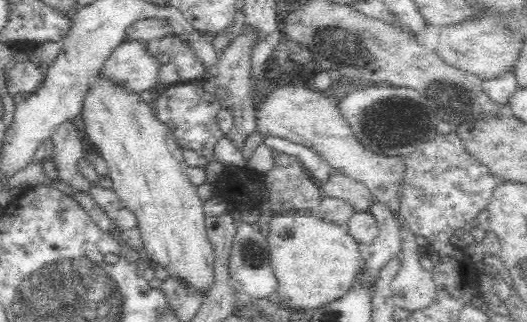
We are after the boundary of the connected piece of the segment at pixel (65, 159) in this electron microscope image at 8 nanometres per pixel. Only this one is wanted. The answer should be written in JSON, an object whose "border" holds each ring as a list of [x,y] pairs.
{"border":[[[72,122],[60,127],[51,138],[54,150],[50,160],[53,161],[53,167],[55,167],[55,178],[63,184],[68,184],[73,190],[86,192],[89,184],[78,167],[85,155],[81,138],[79,138],[80,132],[76,130]]]}

